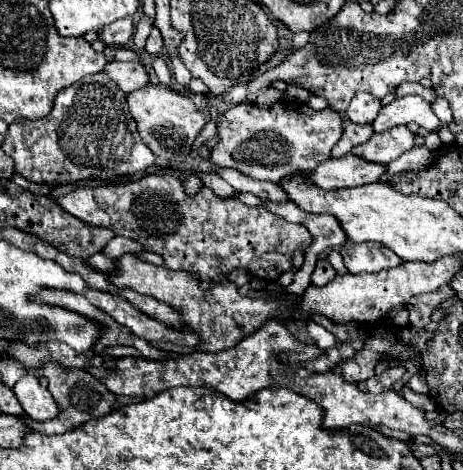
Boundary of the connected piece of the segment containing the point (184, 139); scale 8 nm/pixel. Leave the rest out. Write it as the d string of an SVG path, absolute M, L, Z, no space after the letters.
M145 86L137 92L131 92L127 96L129 110L133 118L137 120L137 128L141 134L141 140L151 148L151 152L157 156L157 162L169 166L169 164L181 164L185 156L189 156L191 146L199 132L205 126L203 114L197 110L193 100L175 88L167 86Z

